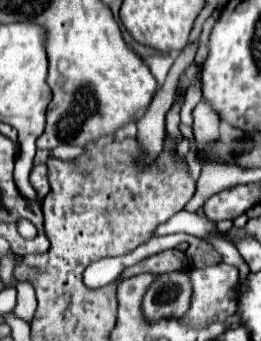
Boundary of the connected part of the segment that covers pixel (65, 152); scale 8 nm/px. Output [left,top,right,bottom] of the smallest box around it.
[50,144,83,160]

